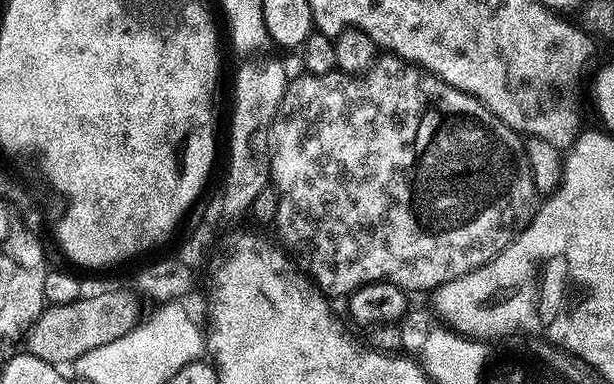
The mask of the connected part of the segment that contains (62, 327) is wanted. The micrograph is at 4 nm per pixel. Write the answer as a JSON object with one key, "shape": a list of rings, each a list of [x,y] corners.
{"shape":[[[107,290],[104,294],[90,294],[73,304],[48,305],[26,332],[26,353],[37,356],[37,360],[67,368],[85,356],[85,352],[93,352],[93,348],[101,348],[101,344],[121,340],[121,336],[128,334],[140,321],[139,306],[129,293]]]}

